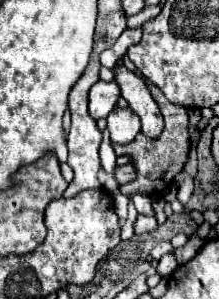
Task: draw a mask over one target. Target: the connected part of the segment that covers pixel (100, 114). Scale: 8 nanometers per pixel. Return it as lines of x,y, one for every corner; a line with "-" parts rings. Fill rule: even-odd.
97,81
89,91
89,113
95,121
105,119
119,99
119,87
115,81

